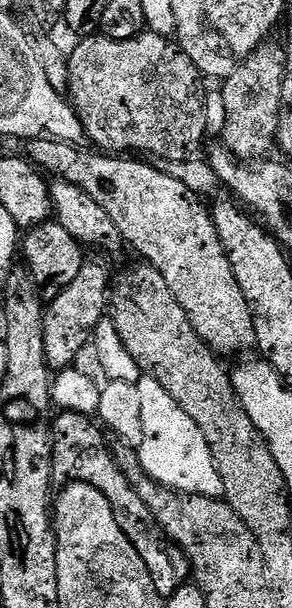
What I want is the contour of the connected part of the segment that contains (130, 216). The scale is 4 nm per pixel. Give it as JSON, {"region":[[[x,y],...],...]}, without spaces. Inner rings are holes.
{"region":[[[46,137],[30,140],[26,147],[26,158],[40,172],[77,185],[113,217],[124,244],[165,277],[165,285],[173,289],[177,305],[185,309],[205,346],[220,357],[239,355],[256,346],[249,301],[245,301],[245,293],[241,293],[241,285],[233,277],[208,204],[203,204],[206,202],[200,196],[191,194],[184,183],[139,157],[120,157],[95,149],[79,151],[83,149],[74,143]]]}

